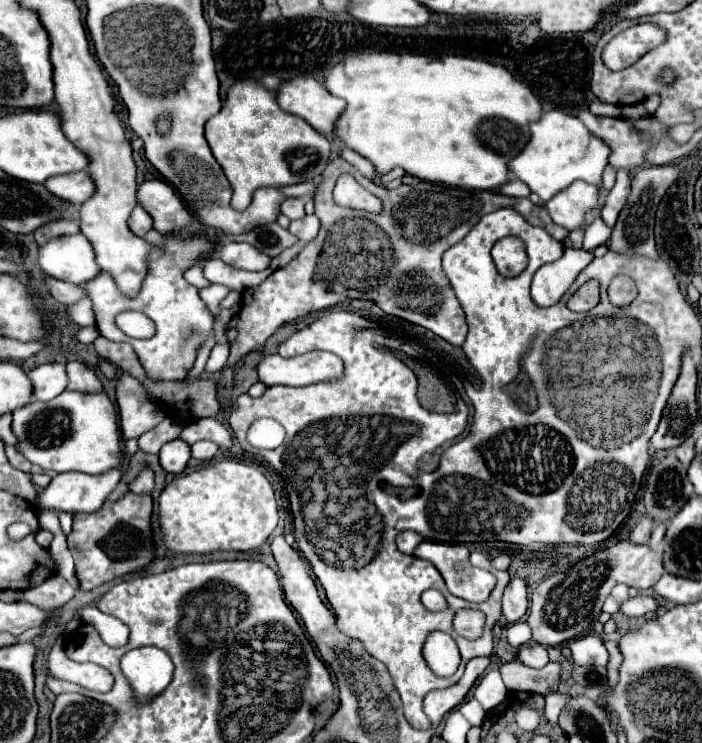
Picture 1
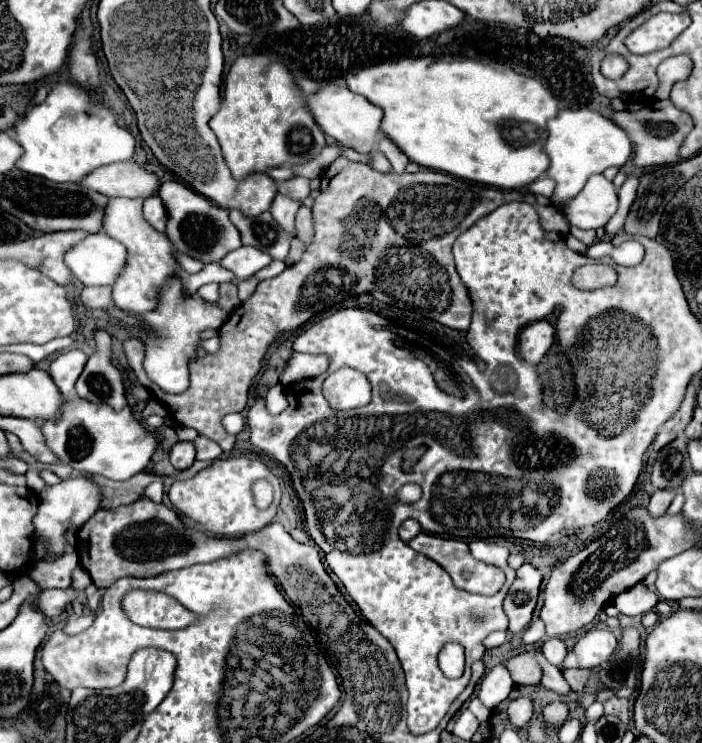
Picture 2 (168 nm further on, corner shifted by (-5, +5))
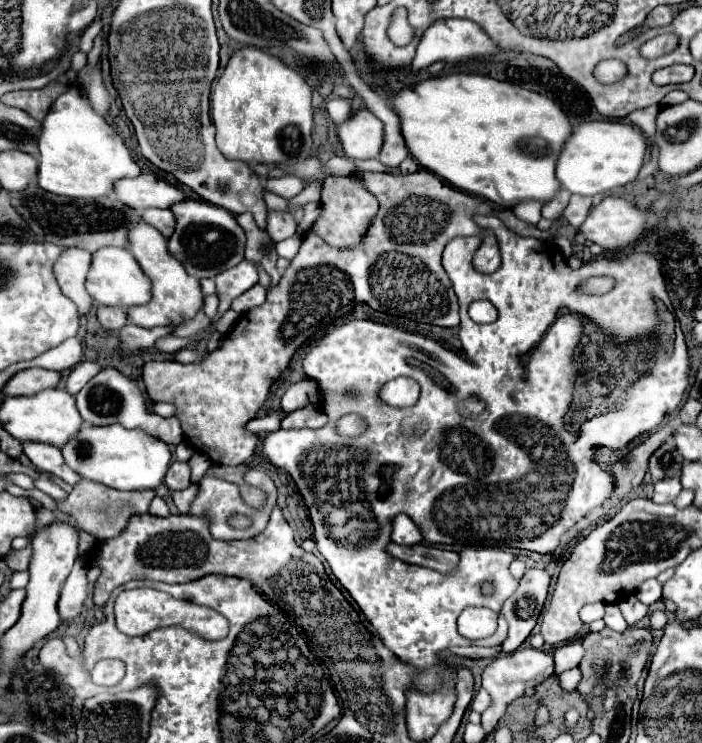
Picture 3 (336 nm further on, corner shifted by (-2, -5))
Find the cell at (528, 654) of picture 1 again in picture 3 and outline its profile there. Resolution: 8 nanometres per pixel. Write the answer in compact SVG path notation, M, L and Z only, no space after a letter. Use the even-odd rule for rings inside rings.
M579 641L567 643L567 645L559 647L559 649L555 649L555 653L553 653L555 673L563 673L567 669L577 667L579 661L581 661L581 657L583 657L583 653L585 653L585 649L583 649L583 645Z

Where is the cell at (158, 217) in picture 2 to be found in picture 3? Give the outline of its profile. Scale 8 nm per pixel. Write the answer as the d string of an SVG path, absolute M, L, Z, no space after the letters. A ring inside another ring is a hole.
M145 209L141 217L143 217L145 223L149 223L157 231L161 231L161 235L169 237L173 233L175 219L173 219L173 213L169 209Z

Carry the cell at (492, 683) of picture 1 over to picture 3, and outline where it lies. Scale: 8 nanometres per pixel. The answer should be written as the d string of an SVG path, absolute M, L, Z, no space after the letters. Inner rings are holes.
M479 689L479 693L475 695L475 699L471 703L471 709L475 709L477 713L483 713L489 705L491 705L491 695L485 689Z

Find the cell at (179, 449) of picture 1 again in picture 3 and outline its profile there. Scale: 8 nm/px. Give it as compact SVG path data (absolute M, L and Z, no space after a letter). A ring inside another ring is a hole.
M173 461L167 475L165 475L165 485L175 491L175 489L185 489L189 487L189 481L191 479L191 469L187 463L181 463L181 461Z

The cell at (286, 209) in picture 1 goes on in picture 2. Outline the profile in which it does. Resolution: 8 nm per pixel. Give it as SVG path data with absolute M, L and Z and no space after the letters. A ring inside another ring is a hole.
M292 177L288 181L278 183L278 191L292 197L292 199L304 199L310 195L310 181L306 177Z

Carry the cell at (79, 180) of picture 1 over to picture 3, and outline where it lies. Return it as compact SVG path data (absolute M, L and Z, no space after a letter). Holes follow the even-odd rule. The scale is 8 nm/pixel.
M141 173L139 177L127 177L113 183L115 197L131 207L131 209L169 209L173 203L185 199L185 193L161 179L153 173Z

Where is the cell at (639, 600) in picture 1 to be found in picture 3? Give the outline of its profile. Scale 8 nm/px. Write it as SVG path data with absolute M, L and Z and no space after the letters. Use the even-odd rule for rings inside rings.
M631 595L631 597L625 599L625 601L621 601L621 603L619 603L619 609L621 609L627 625L631 625L631 627L633 627L637 621L641 621L641 619L647 615L647 611L649 611L649 607L643 605L635 595Z

